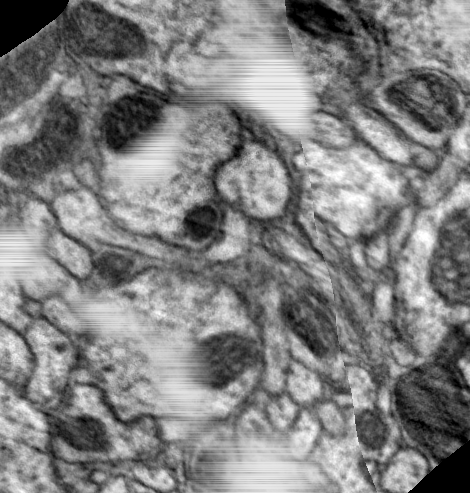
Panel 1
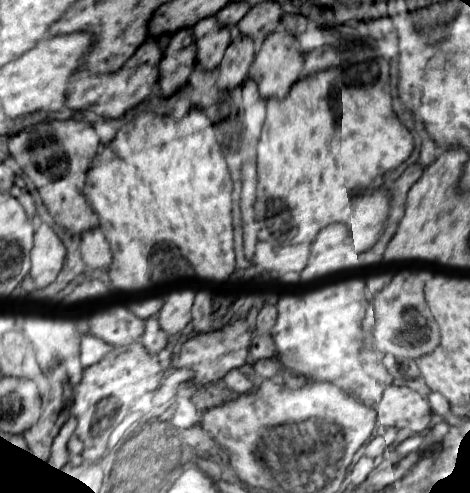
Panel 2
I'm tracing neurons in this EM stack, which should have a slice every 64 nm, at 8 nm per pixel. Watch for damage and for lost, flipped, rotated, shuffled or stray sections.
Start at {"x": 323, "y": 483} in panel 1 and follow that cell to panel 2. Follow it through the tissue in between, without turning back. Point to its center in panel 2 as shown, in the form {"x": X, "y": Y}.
{"x": 93, "y": 349}

